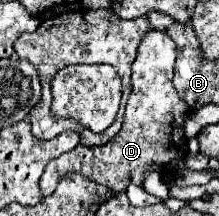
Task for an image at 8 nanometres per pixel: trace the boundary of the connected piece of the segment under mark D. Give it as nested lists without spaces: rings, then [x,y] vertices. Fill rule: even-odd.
[[[149,30],[137,50],[137,60],[133,62],[133,92],[127,100],[127,108],[125,108],[125,116],[123,116],[123,126],[121,132],[117,132],[107,144],[99,146],[99,148],[85,148],[85,146],[75,146],[71,152],[61,154],[57,160],[51,160],[45,168],[45,174],[41,178],[41,190],[43,196],[53,194],[55,186],[59,184],[59,180],[65,174],[81,174],[87,180],[93,180],[97,184],[107,186],[113,192],[125,192],[127,184],[141,184],[143,182],[143,174],[145,170],[157,170],[163,172],[163,168],[167,166],[169,160],[173,158],[181,158],[187,154],[187,144],[183,138],[183,122],[187,118],[189,106],[185,104],[185,100],[181,100],[171,84],[173,78],[173,66],[175,66],[175,42],[167,36],[167,32],[159,32],[159,30]]]

